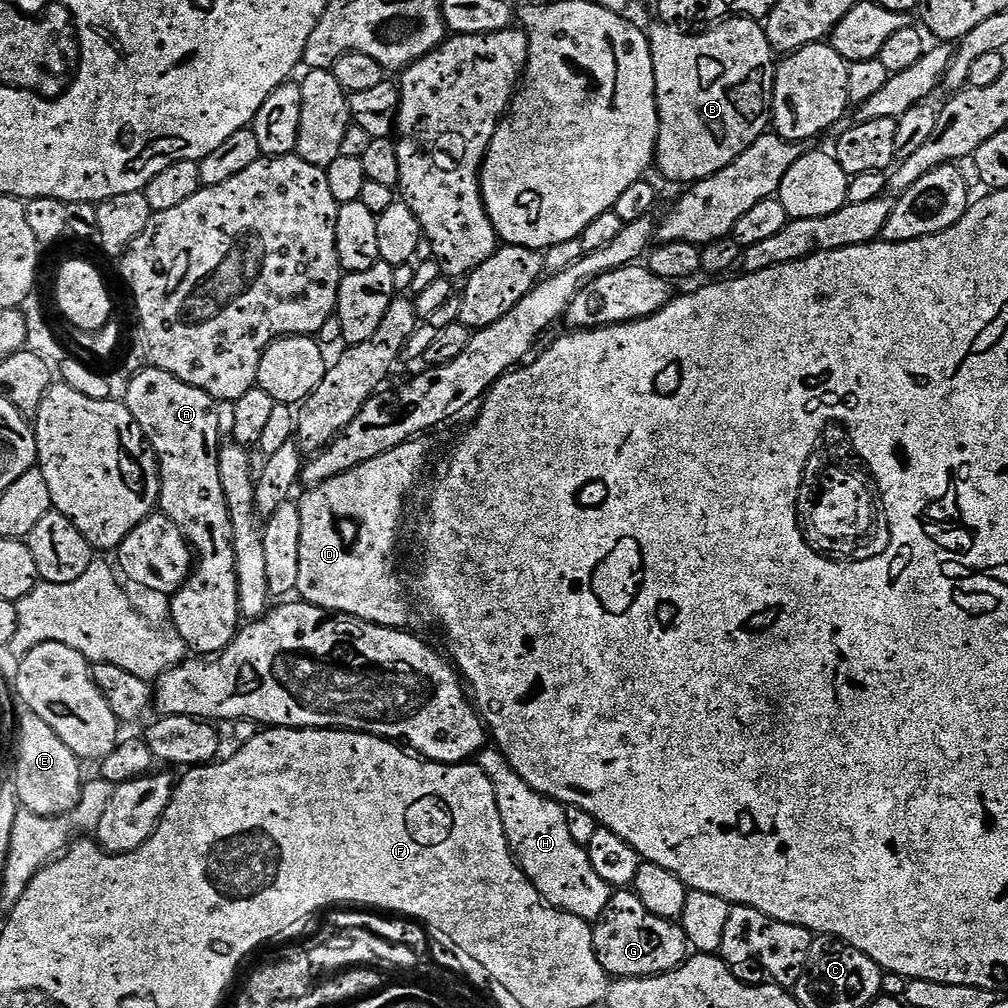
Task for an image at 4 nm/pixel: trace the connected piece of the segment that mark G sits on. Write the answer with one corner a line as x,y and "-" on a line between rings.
613,891
606,910
602,910
602,914
594,922
592,945
596,951
598,962
608,972
609,977
638,980
642,976
661,976
663,972
672,972
675,968
680,967
689,955
690,949
679,923
663,920
643,910
632,912
632,904
634,908
634,896
631,891

